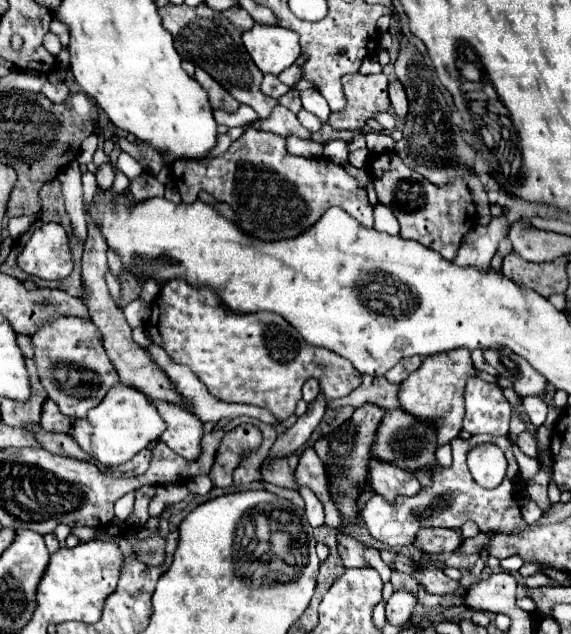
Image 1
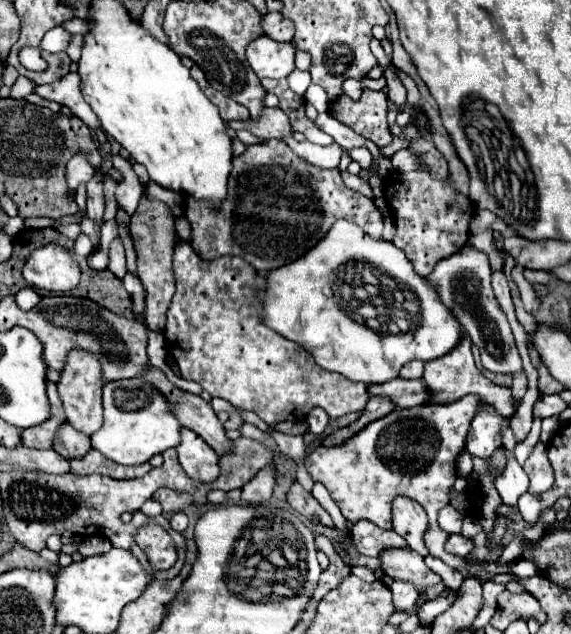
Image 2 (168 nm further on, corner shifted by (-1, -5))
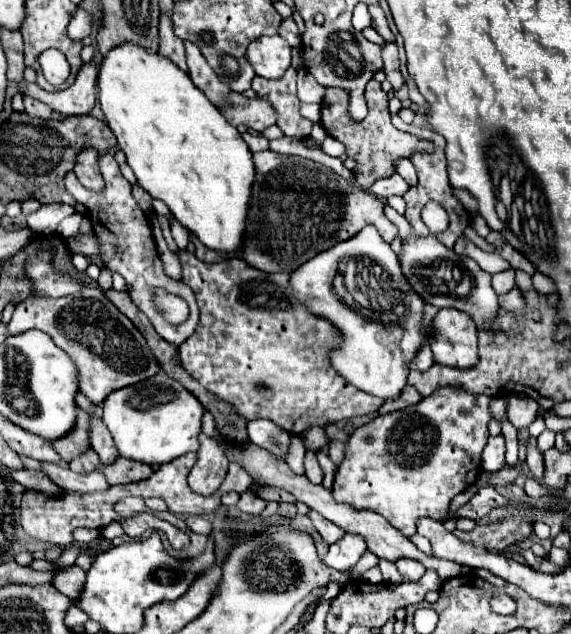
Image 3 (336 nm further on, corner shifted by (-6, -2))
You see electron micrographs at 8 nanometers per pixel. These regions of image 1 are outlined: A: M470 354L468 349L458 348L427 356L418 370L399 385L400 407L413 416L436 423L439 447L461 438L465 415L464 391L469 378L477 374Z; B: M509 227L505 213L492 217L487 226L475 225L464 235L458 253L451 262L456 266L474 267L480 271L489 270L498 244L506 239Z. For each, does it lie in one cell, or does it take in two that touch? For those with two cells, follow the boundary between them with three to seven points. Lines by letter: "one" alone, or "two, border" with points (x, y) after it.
A: one
B: one

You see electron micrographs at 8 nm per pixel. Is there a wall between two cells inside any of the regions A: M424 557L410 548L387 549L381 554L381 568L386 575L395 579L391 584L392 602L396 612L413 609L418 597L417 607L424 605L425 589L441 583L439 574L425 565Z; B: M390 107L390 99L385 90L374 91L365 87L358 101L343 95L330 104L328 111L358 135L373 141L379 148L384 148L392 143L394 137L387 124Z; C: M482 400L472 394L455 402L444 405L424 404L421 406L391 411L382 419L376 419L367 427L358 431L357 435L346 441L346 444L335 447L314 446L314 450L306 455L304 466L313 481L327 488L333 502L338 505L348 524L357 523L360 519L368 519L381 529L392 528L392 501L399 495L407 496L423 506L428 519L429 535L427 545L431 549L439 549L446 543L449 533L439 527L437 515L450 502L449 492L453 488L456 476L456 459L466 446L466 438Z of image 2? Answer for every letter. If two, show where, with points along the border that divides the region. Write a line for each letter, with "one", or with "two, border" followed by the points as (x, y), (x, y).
A: two, border (395, 580), (403, 580), (411, 584), (417, 591), (418, 596)
B: one
C: one

